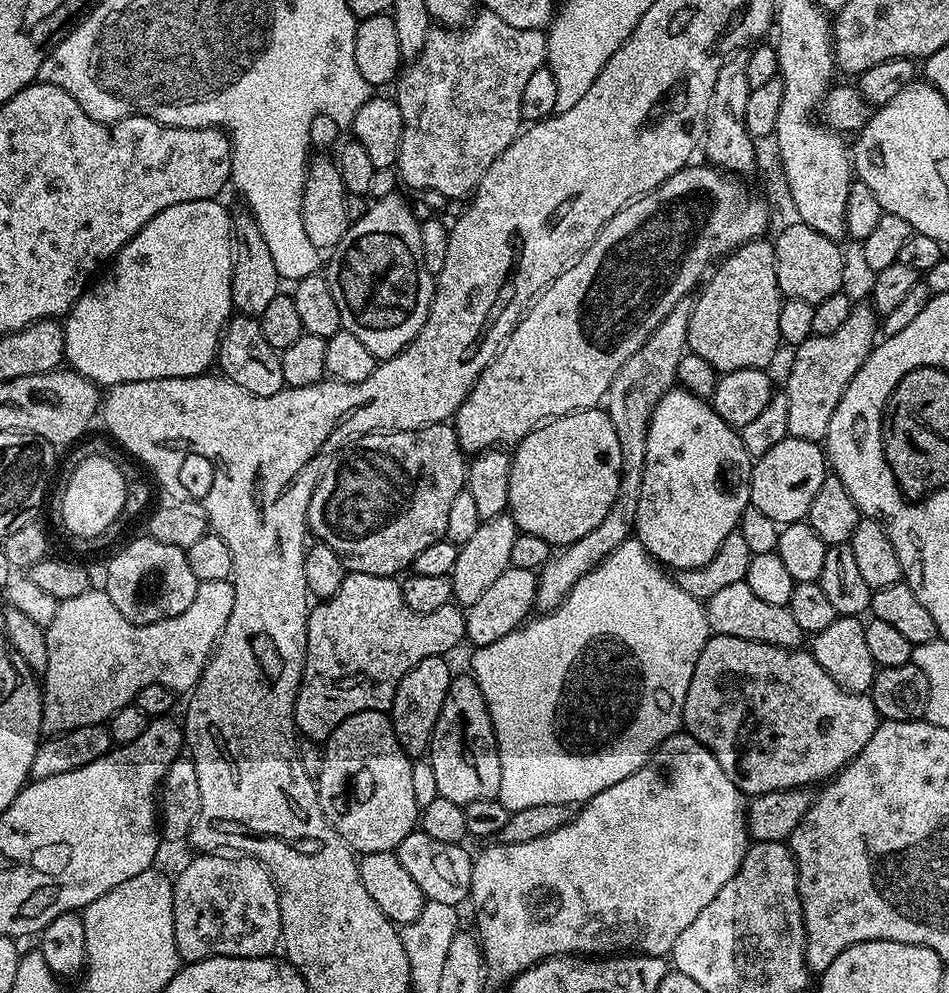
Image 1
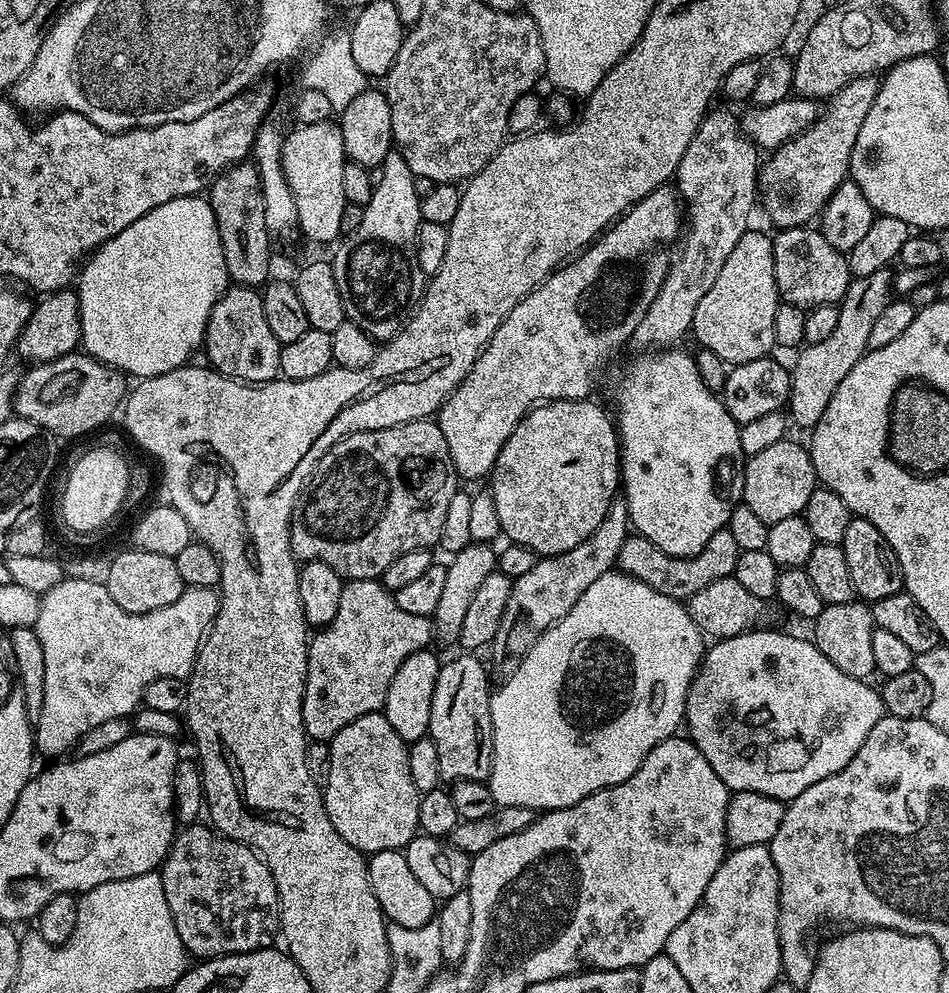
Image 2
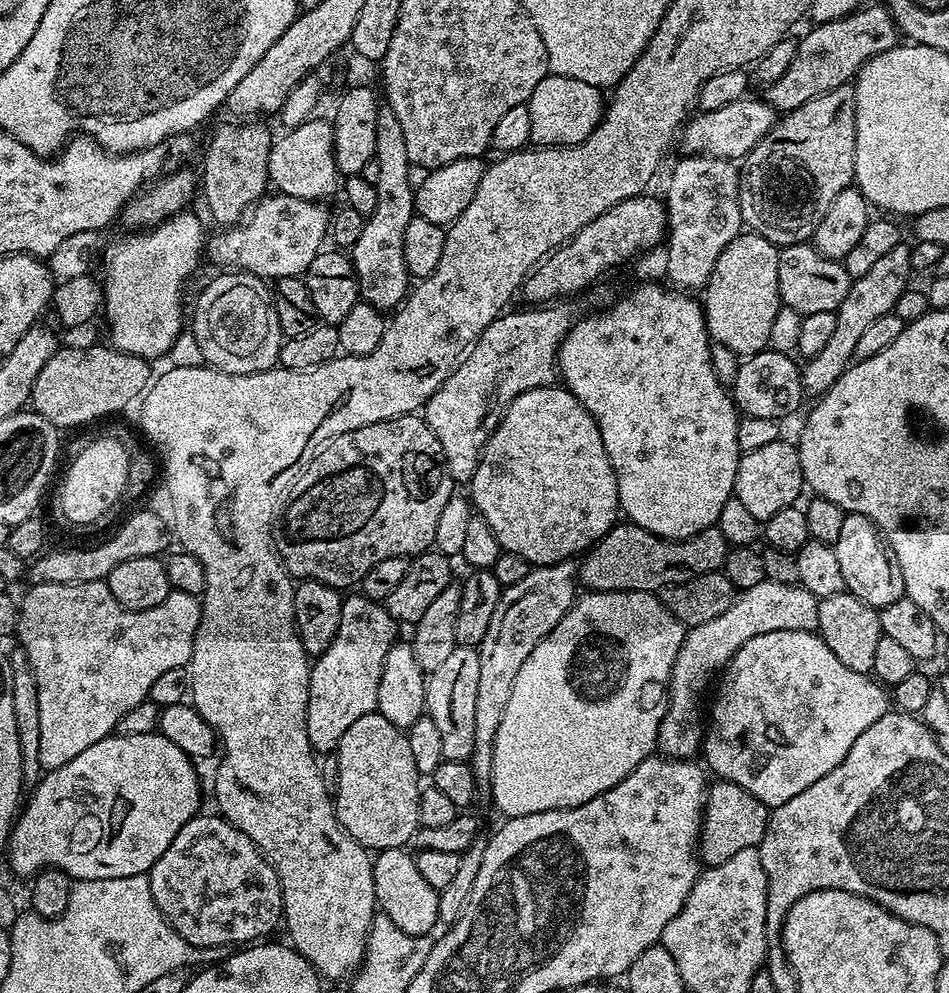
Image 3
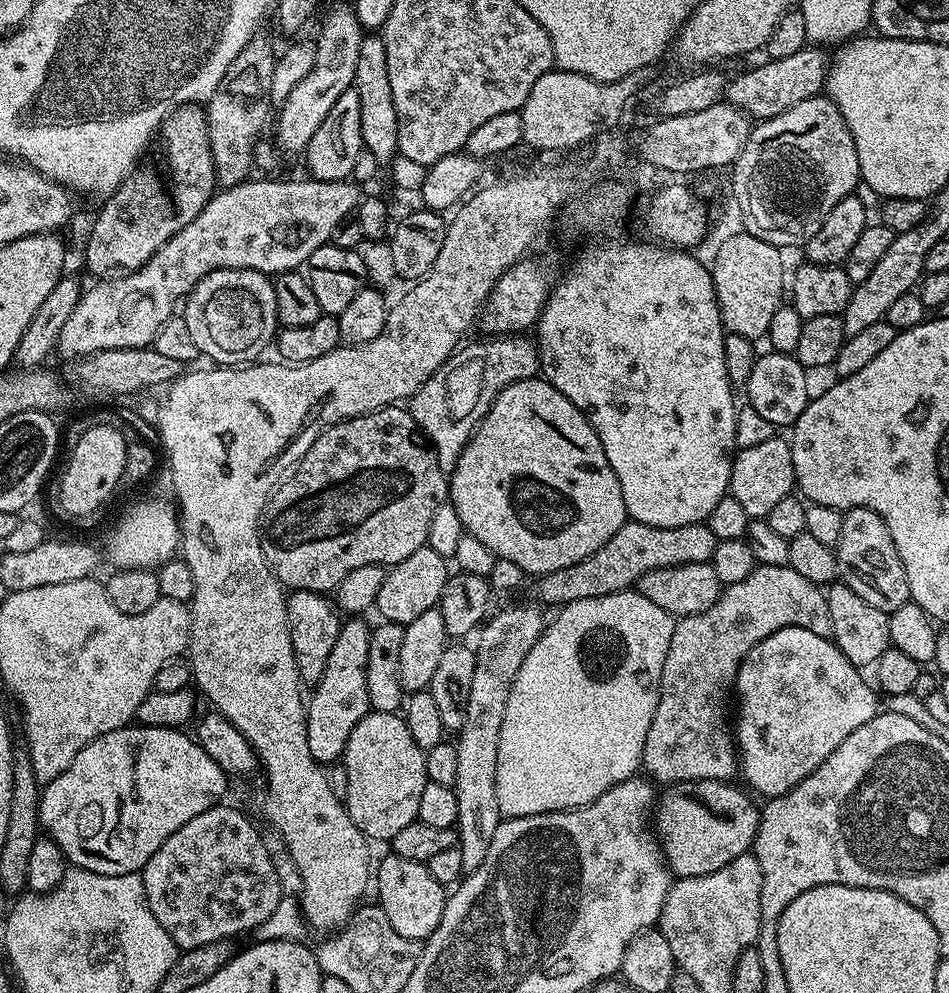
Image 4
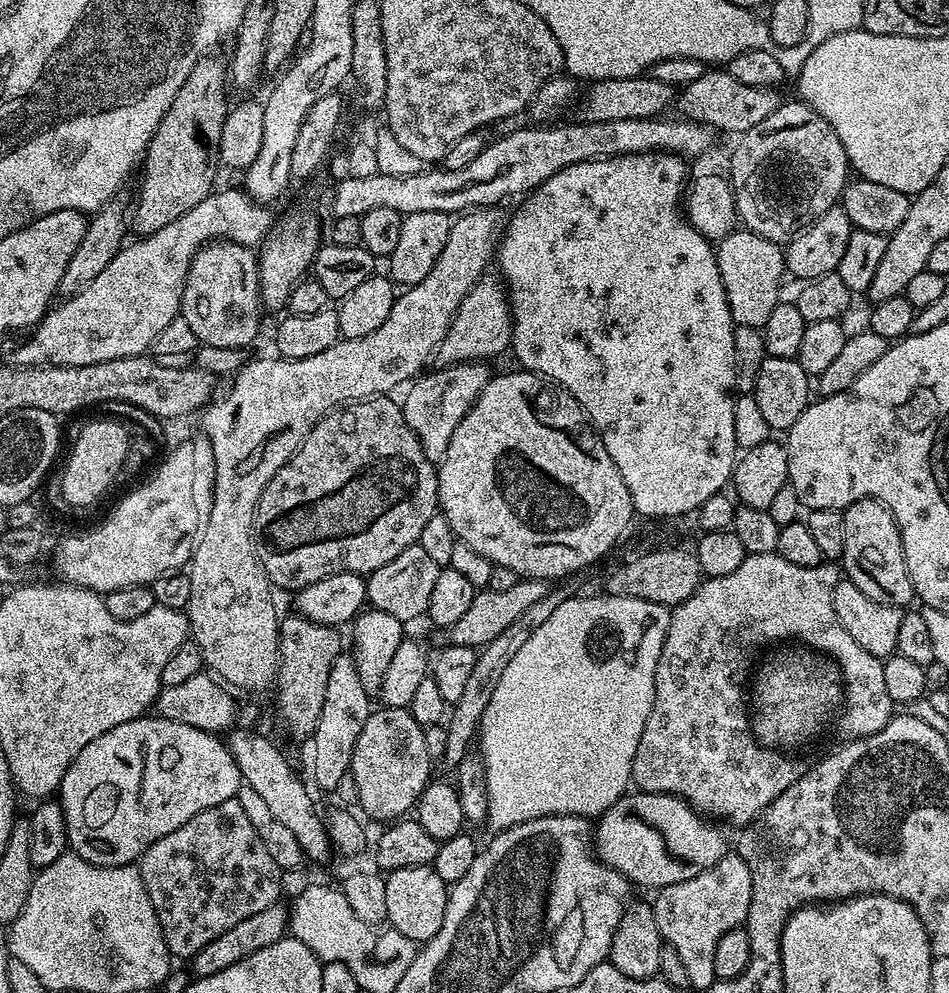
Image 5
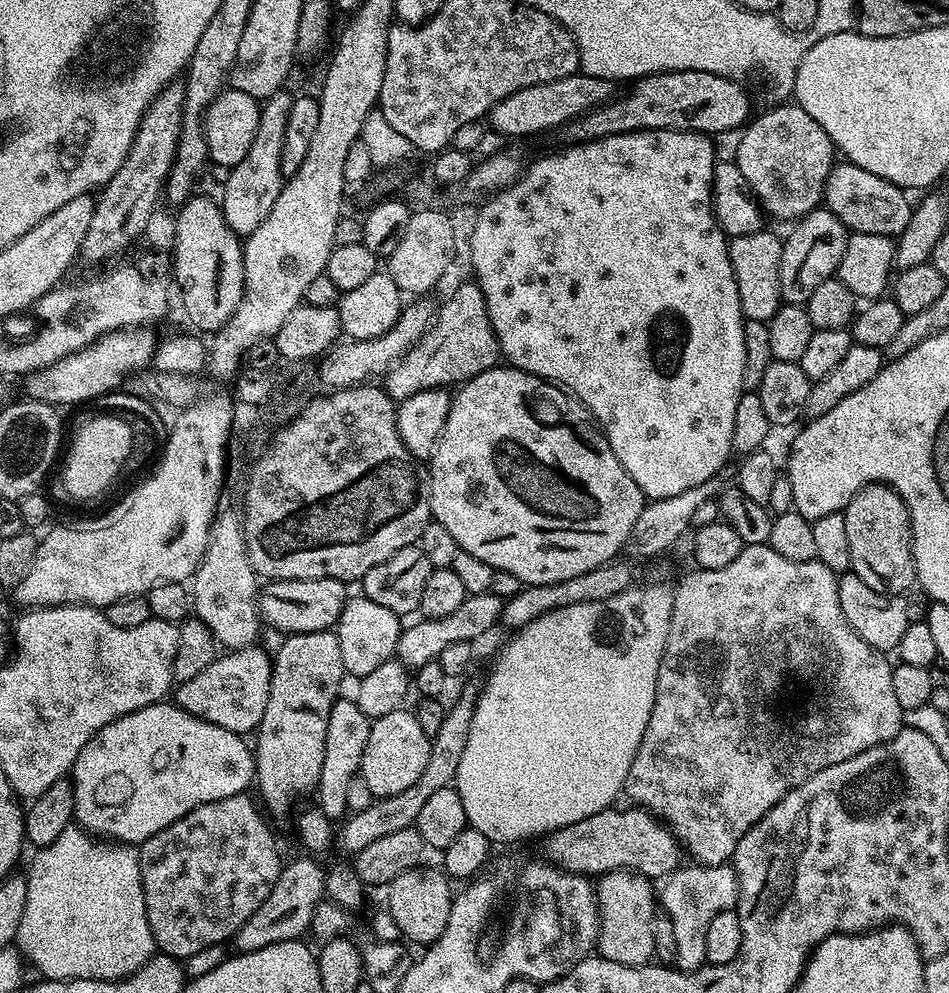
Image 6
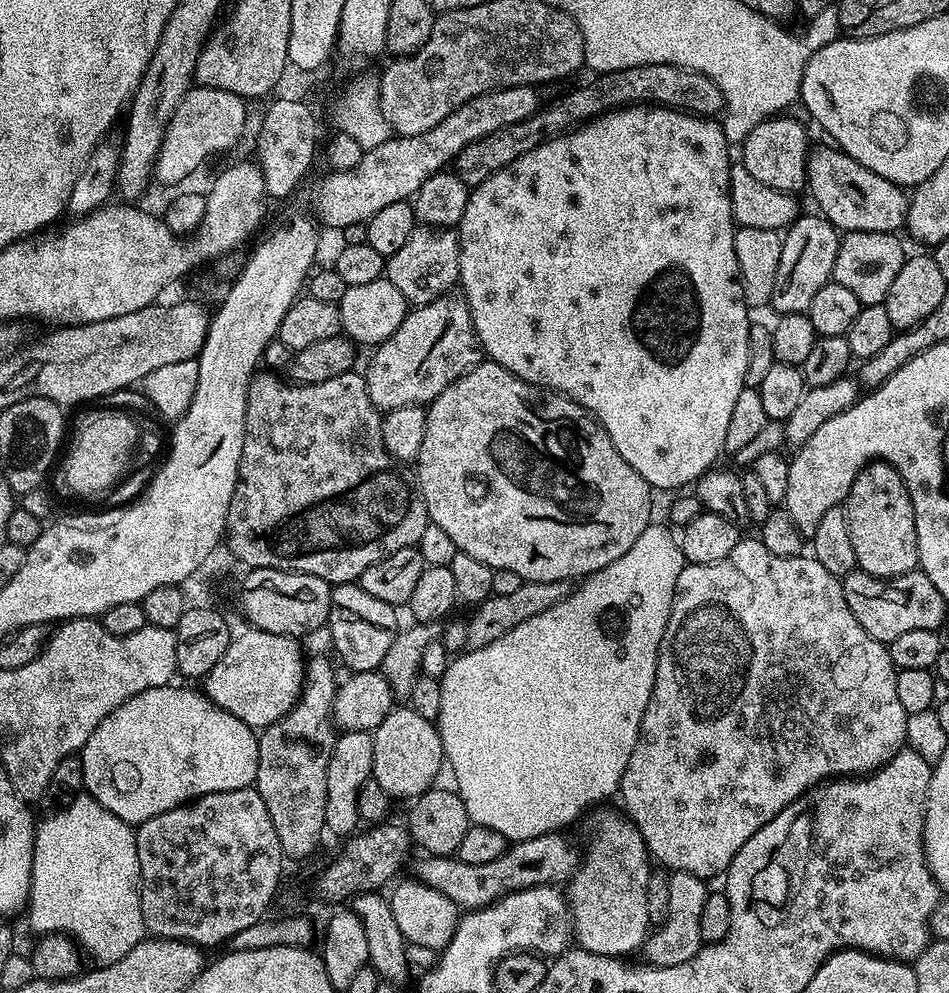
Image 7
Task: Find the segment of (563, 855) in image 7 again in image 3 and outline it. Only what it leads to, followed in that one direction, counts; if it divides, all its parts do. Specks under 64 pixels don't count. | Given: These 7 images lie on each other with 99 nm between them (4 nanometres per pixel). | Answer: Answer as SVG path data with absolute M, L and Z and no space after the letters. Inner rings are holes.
M717 779L709 787L708 799L704 801L704 823L700 825L698 841L699 859L708 866L721 864L726 862L726 858L734 858L738 850L757 847L766 834L769 811L769 805L742 790L742 786Z

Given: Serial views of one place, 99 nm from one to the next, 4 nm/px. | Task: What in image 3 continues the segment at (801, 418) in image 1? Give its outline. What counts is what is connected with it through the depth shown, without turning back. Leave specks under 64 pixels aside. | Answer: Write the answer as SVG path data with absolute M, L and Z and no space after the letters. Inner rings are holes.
M901 242L890 250L890 254L883 256L867 274L855 277L846 298L842 298L842 306L836 314L836 326L834 335L830 338L830 343L821 351L821 353L812 356L807 363L803 365L800 377L804 383L805 393L823 394L842 378L842 374L853 363L852 355L854 346L857 345L862 333L873 324L882 314L895 309L898 298L910 287L908 280L914 276L912 267L912 249L907 243Z

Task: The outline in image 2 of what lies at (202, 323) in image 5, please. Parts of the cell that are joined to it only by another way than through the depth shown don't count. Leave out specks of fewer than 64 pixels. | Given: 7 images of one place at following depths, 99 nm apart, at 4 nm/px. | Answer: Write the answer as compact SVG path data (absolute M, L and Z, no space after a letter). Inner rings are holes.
M229 286L218 298L206 326L202 345L208 351L207 363L224 376L250 384L264 384L280 376L280 349L278 338L266 322L266 313L262 311L262 298L255 288Z

